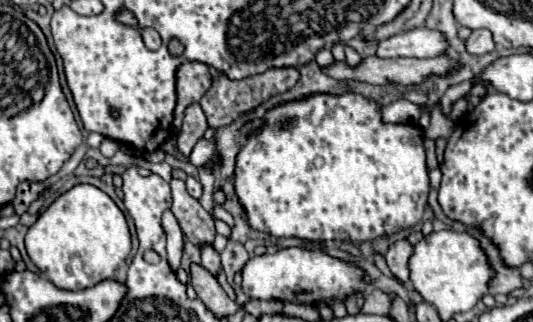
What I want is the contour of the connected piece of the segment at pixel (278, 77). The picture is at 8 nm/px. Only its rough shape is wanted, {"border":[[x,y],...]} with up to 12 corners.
{"border":[[296,68],[246,80],[214,78],[200,100],[222,128],[298,82]]}

